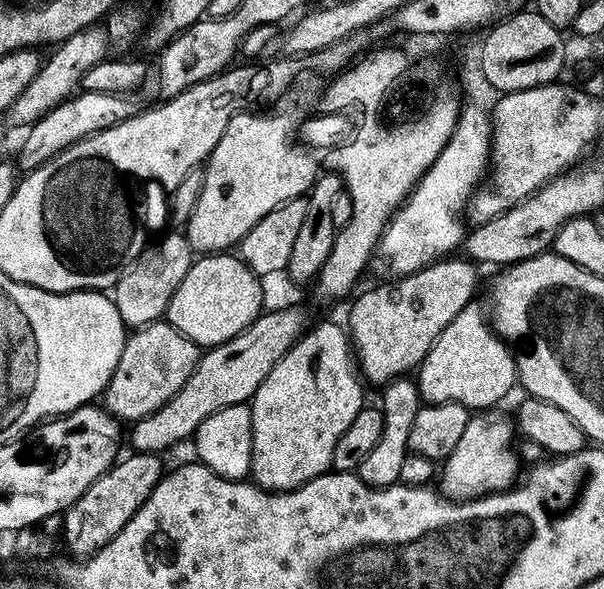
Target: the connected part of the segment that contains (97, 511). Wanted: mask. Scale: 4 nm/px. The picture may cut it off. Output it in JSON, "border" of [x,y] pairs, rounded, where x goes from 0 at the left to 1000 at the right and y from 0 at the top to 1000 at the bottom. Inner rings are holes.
{"border":[[[227,766],[217,772],[194,779],[114,862],[106,864],[103,924],[106,920],[126,942],[121,946],[144,947],[180,924],[189,907],[195,907],[195,900],[202,900],[202,893],[222,879],[222,873],[238,857],[242,846],[248,846],[255,825],[262,825],[272,808],[275,789],[270,772]]]}

